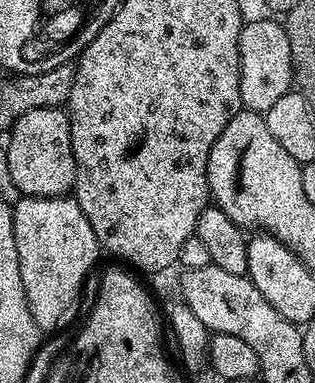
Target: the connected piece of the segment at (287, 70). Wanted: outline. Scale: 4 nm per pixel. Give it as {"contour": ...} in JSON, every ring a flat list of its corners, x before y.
{"contour":[[278,18,275,19,255,19,252,23,250,20,244,22,241,29,241,101,243,107,249,111,265,113,293,87,293,62,289,40,282,22]]}

